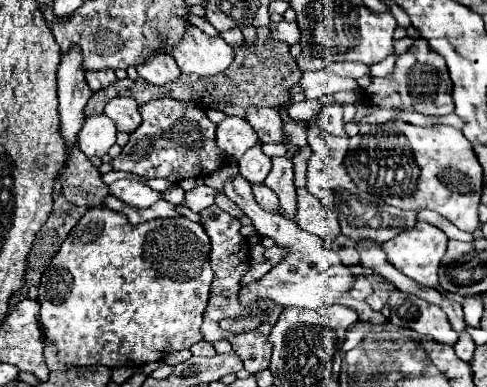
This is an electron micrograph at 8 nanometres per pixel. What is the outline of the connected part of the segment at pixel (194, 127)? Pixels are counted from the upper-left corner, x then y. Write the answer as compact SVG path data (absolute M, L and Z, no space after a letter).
M160 99L160 101L150 101L140 107L142 113L142 125L130 133L130 141L122 147L122 153L110 161L114 171L126 171L144 179L168 179L172 183L178 183L186 177L204 177L218 167L228 163L228 155L216 145L216 125L206 117L206 113L196 107L194 103L182 103L176 99Z

